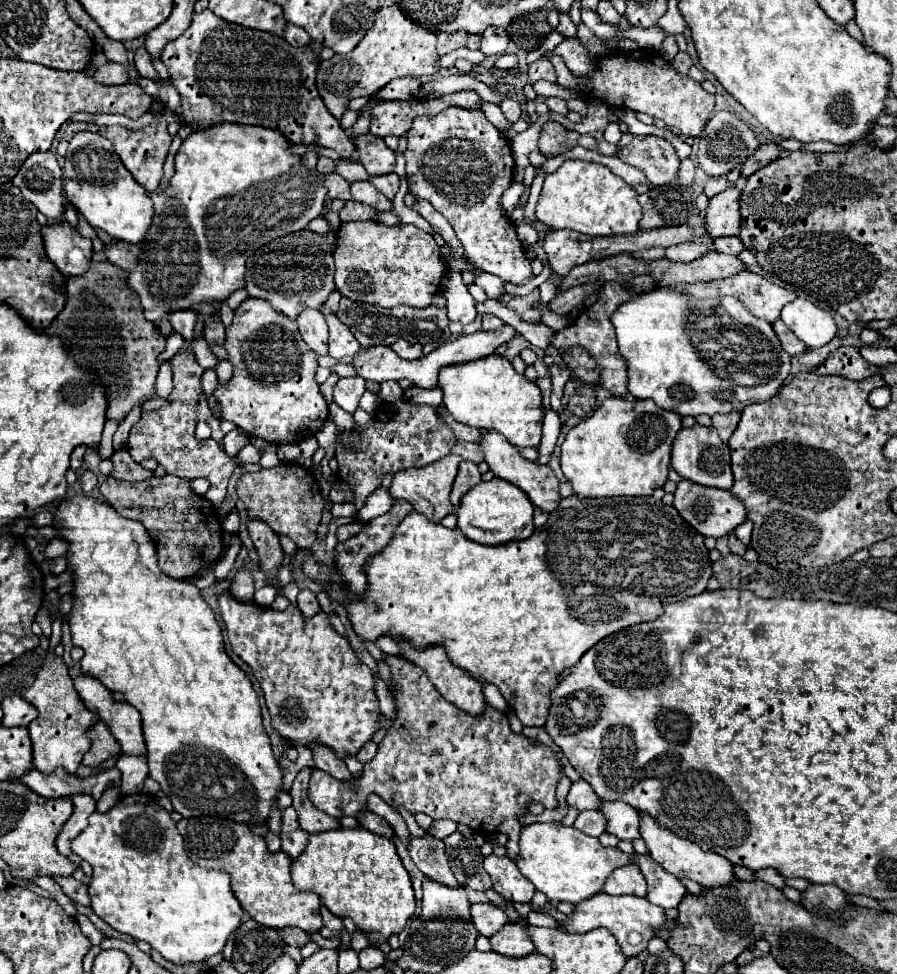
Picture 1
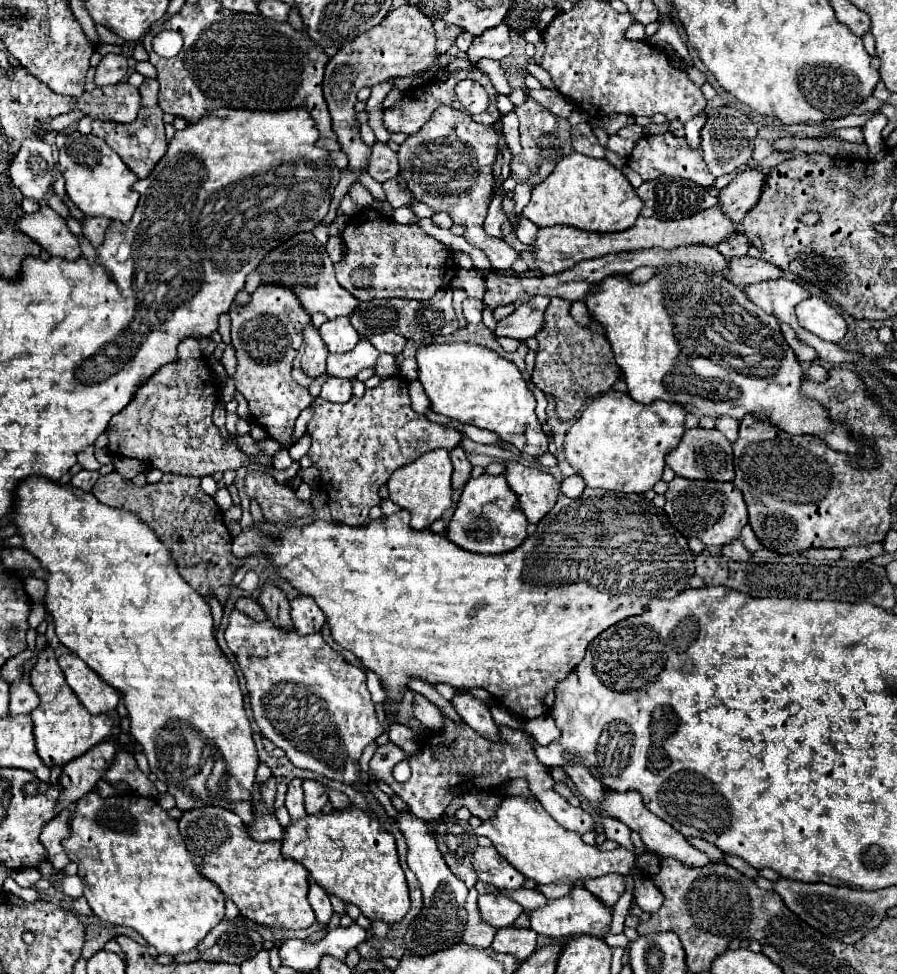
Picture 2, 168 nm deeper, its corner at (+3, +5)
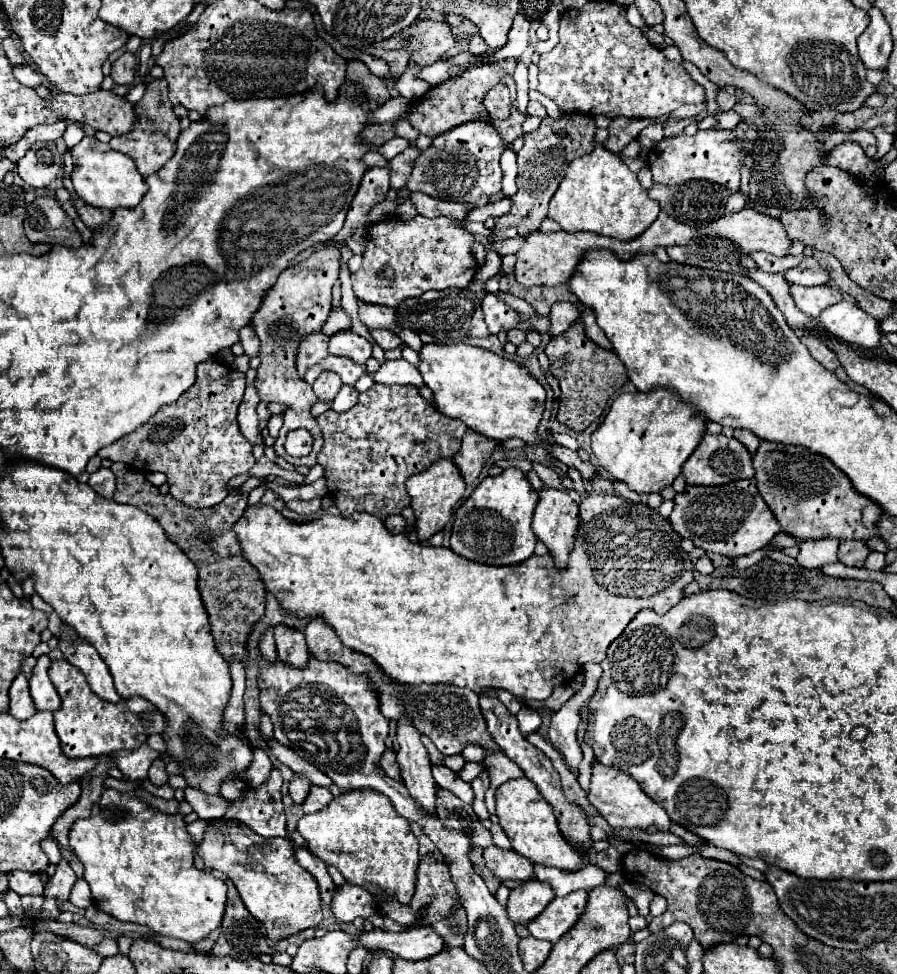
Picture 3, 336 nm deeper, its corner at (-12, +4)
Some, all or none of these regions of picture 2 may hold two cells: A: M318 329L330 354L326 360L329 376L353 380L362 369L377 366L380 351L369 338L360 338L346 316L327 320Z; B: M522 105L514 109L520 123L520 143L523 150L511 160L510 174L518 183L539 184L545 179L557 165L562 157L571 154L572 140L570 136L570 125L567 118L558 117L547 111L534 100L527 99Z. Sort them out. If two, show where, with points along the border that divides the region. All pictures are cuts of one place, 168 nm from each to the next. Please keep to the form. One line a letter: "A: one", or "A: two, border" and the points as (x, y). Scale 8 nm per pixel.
A: two, border (360, 338), (352, 349), (346, 352), (330, 354)
B: one

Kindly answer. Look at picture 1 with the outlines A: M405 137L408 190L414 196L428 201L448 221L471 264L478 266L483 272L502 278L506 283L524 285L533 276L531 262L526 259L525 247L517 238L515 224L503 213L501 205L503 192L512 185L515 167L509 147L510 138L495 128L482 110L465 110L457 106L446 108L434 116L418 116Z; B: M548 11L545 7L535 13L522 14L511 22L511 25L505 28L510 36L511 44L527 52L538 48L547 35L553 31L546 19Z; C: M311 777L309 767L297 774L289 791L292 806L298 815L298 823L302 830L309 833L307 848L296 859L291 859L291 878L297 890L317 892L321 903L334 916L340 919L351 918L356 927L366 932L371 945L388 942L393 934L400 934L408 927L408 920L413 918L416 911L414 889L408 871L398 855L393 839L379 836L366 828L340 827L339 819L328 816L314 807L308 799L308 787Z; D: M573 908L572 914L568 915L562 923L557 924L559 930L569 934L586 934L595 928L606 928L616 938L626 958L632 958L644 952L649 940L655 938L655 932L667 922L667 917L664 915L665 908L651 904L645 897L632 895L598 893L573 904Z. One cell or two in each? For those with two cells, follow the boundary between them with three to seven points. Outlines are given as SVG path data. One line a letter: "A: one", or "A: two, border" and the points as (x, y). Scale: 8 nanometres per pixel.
A: one
B: one
C: two, border (339, 827), (324, 831), (309, 834)
D: one

